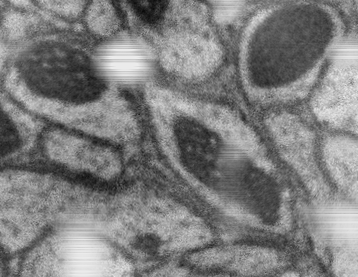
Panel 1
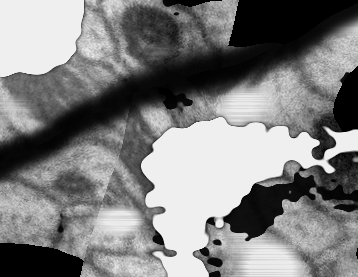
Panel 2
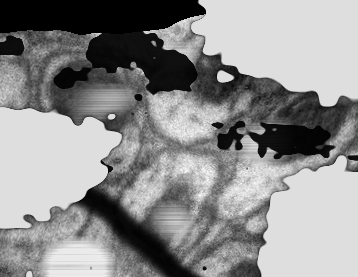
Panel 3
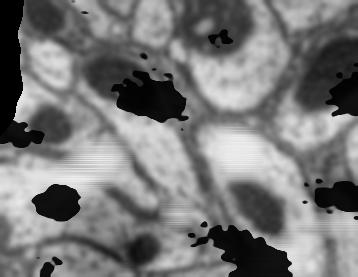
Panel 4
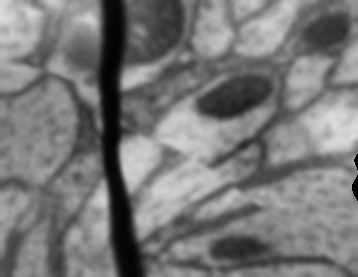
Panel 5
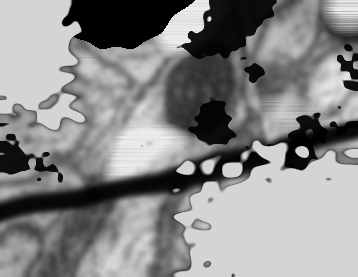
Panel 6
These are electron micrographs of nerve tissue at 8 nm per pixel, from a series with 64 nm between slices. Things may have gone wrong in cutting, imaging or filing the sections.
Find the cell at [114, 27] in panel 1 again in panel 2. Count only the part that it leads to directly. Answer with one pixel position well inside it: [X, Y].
[90, 41]

